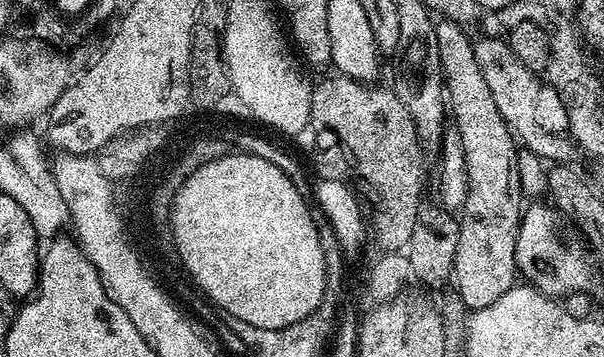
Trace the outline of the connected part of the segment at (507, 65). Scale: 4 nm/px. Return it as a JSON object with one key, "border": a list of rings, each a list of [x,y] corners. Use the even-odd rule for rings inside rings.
{"border":[[[483,35],[479,39],[476,38],[473,45],[474,59],[481,68],[481,75],[489,86],[493,101],[496,102],[497,109],[500,110],[507,126],[518,137],[524,148],[549,163],[568,162],[569,151],[571,147],[573,148],[572,140],[565,135],[563,137],[559,133],[553,133],[549,128],[541,125],[549,109],[560,104],[556,91],[550,87],[550,84],[537,78],[534,72],[521,65],[517,57],[513,56],[513,51],[509,49],[504,38]]]}

